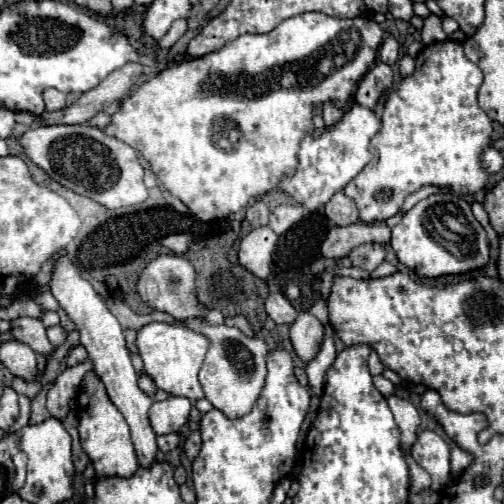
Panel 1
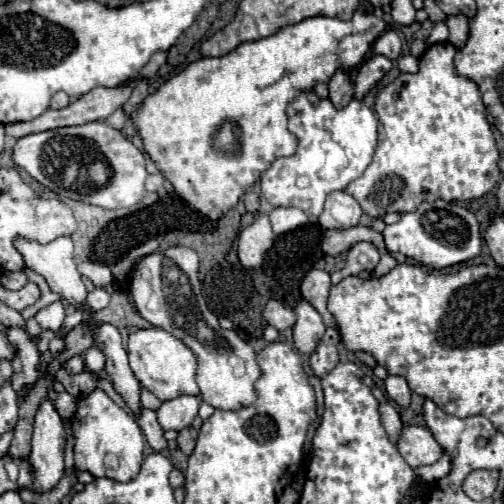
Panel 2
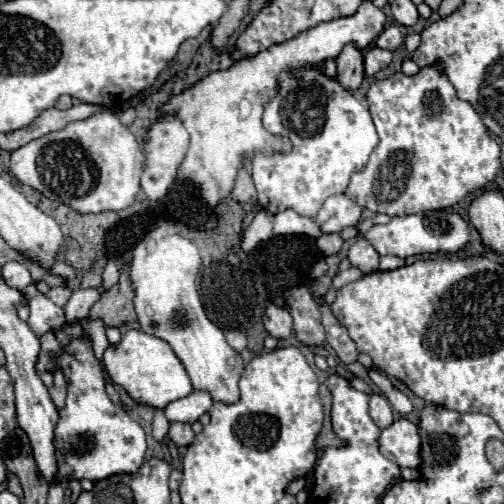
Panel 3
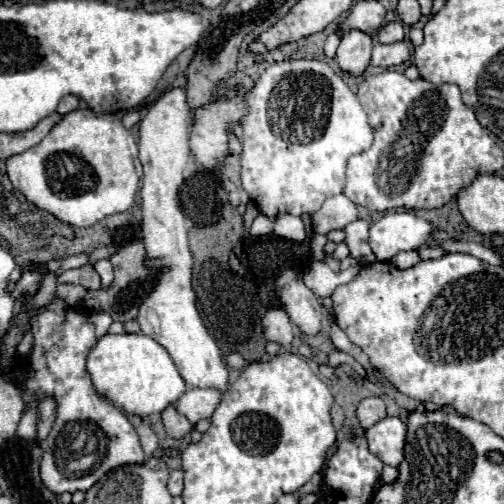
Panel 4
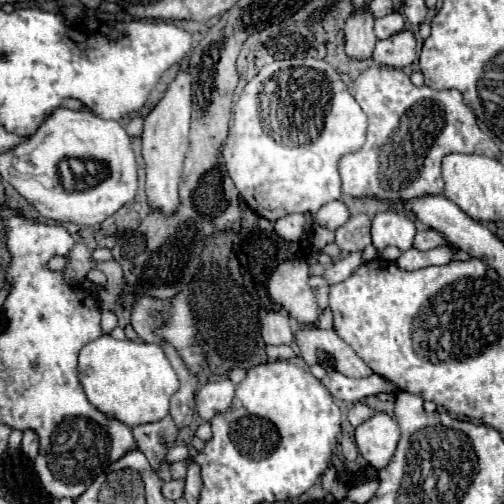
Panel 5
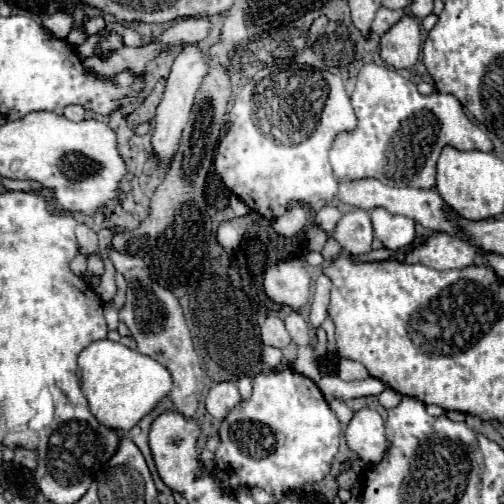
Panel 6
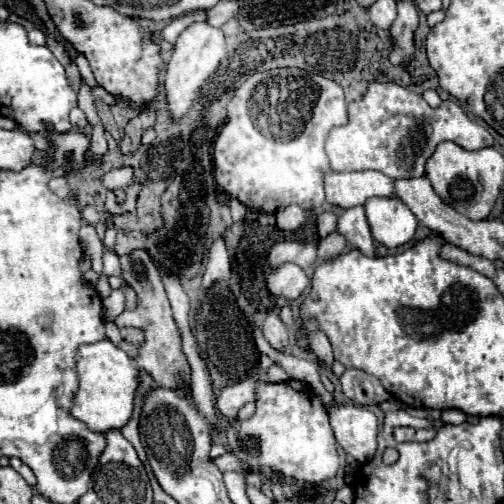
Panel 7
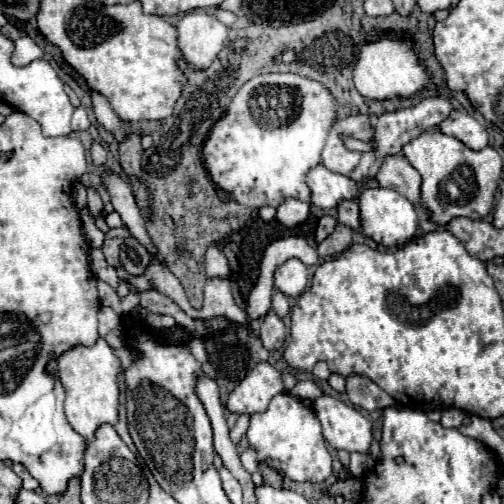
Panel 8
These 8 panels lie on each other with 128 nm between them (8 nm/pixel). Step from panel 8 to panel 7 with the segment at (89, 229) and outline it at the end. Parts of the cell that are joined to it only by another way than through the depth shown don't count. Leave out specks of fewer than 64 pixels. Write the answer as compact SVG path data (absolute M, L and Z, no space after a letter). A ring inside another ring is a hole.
M104 246L104 252L102 252L102 260L104 260L104 274L106 276L118 276L122 280L122 272L120 272L120 262L118 262L118 256L108 250Z

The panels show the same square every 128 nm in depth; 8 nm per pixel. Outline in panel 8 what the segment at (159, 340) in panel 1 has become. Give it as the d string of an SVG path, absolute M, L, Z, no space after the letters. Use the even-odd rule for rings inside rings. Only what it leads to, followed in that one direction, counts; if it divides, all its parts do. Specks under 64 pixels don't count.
M100 338L94 346L84 348L76 346L62 356L56 356L48 362L48 374L56 376L66 392L64 414L76 432L84 438L92 438L94 430L100 424L116 424L118 420L118 382L116 376L120 372L120 362L114 356L112 348Z

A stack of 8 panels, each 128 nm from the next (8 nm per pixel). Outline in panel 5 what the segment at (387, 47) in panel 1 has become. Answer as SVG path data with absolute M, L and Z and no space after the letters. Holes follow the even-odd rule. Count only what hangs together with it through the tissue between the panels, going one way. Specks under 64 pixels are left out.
M392 12L388 16L382 16L382 18L376 18L376 24L374 24L374 32L376 36L382 40L382 38L388 38L396 32L400 32L404 28L404 16L400 12Z

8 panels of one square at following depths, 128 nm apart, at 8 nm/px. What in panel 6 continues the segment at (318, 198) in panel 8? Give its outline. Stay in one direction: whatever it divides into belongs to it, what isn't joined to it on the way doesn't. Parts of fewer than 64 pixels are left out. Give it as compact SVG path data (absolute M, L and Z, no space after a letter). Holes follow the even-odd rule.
M364 178L364 180L340 180L338 182L338 198L344 204L350 204L354 208L362 208L362 210L372 210L376 206L386 208L392 214L402 214L408 216L416 222L420 222L424 228L430 230L438 230L438 232L448 232L448 234L456 234L460 238L466 240L466 236L458 230L456 220L448 220L444 214L446 202L440 198L440 194L430 188L430 190L416 190L416 188L396 188L396 186L388 186L376 178Z

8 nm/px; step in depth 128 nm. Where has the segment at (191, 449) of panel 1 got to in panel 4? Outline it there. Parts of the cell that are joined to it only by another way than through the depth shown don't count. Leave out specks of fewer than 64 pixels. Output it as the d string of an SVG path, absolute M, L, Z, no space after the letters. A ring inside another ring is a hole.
M170 404L162 412L162 422L164 422L166 434L172 438L184 438L192 430L190 420L186 416L180 416L180 412L176 412L176 404Z

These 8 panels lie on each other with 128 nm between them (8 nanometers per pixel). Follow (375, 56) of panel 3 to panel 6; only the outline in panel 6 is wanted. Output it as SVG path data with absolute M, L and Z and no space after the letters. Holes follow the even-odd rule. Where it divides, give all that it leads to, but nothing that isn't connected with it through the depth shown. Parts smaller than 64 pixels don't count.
M412 14L402 16L380 40L380 56L392 68L412 68L420 56L420 28Z

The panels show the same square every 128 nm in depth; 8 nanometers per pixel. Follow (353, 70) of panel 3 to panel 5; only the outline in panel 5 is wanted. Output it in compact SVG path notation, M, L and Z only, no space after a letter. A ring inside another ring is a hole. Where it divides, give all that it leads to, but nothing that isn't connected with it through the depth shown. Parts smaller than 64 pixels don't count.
M366 4L360 12L352 12L346 20L346 52L352 58L370 58L376 36L374 36L374 16L370 6Z

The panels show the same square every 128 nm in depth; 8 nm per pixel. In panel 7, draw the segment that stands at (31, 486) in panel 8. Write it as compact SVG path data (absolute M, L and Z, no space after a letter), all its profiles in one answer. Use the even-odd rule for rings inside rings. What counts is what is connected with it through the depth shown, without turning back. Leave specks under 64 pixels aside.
M10 458L10 466L30 484L30 486L36 486L36 478L34 478L34 472L20 460L20 458Z

